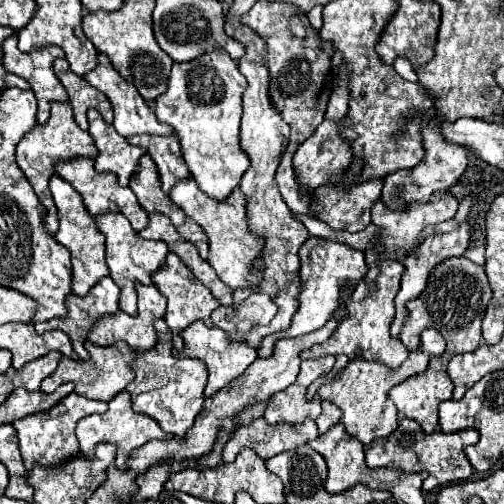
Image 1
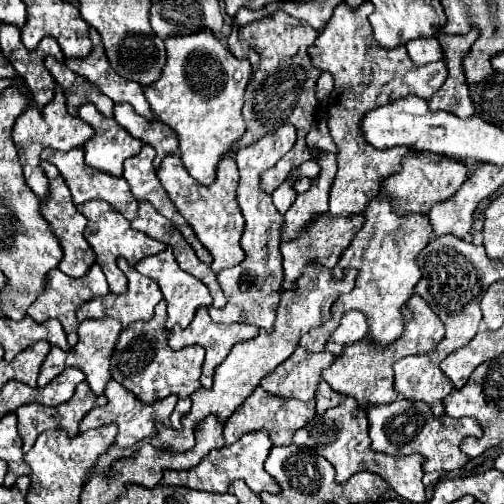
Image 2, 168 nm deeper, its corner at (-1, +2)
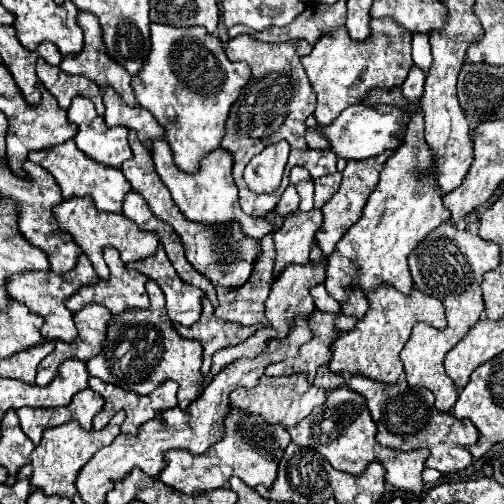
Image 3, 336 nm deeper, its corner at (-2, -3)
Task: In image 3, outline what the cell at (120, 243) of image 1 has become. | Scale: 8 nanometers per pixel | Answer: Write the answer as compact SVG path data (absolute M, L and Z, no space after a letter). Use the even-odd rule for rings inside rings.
M71 198L61 202L55 208L55 218L59 222L59 226L63 230L67 230L73 240L81 246L81 250L87 254L87 258L91 260L95 272L99 274L101 280L109 280L109 268L103 260L103 250L107 246L117 248L121 254L121 260L127 262L137 262L137 260L145 260L147 256L153 256L157 246L159 246L159 238L153 232L145 232L139 230L135 222L127 220L123 214L113 214L113 212L101 212L95 208L95 204L91 202L91 198Z

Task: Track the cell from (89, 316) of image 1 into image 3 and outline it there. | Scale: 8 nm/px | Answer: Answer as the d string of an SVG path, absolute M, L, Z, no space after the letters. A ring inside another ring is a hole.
M85 254L79 256L75 270L59 276L55 272L25 272L25 274L15 274L7 280L7 288L13 300L19 300L21 304L25 304L31 312L39 314L45 318L43 324L43 336L51 338L51 340L63 340L63 342L75 342L77 340L77 328L73 324L73 314L67 310L65 300L71 298L79 288L89 286L89 284L97 284L99 276L93 268L93 264L87 260Z

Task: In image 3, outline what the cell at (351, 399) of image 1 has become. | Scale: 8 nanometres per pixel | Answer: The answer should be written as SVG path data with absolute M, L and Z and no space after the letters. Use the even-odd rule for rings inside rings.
M379 288L379 292L375 292L375 296L367 296L367 300L369 300L367 316L357 322L355 330L335 340L329 370L343 376L365 376L375 382L395 384L403 374L399 352L409 340L413 326L425 322L439 330L445 328L443 304L419 290L413 290L411 296L403 296L395 288Z

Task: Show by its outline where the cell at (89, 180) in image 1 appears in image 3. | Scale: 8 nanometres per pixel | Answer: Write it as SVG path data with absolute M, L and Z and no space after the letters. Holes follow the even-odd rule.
M67 140L65 144L49 148L49 150L31 152L29 160L35 162L35 164L41 164L45 170L49 170L53 174L53 178L57 180L57 184L59 184L65 200L89 196L99 210L123 212L123 200L125 200L127 192L131 190L131 186L127 184L123 172L117 170L117 168L111 168L111 166L103 166L99 162L93 162L91 158L87 158L77 148L77 144L73 140Z

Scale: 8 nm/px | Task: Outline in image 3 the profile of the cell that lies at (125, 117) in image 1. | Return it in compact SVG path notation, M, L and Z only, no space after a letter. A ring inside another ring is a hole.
M79 12L79 26L85 32L85 48L77 56L65 56L59 68L67 74L79 74L89 80L93 80L99 88L111 86L129 106L139 106L135 100L133 88L131 88L131 76L115 64L103 48L103 38L101 38L101 28L95 16L89 12Z

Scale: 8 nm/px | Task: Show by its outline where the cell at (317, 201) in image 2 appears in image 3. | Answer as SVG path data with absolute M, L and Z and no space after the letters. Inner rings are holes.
M313 208L309 212L295 210L287 214L279 232L275 232L275 276L287 264L305 264L309 260L311 246L315 244L315 234L323 224L323 212Z

